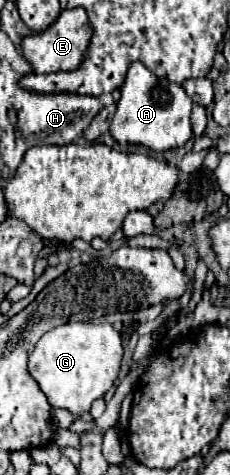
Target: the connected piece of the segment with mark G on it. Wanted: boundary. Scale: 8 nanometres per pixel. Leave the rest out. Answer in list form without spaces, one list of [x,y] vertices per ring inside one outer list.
[[[67,322],[41,336],[29,356],[29,372],[53,408],[67,408],[73,414],[85,414],[89,412],[91,402],[103,398],[117,380],[121,358],[121,334],[111,324]]]

